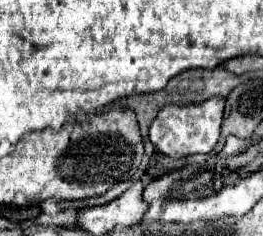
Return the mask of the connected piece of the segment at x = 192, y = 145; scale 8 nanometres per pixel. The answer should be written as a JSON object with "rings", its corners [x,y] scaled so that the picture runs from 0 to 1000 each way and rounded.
{"rings":[[[802,411],[757,445],[703,445],[703,453],[627,445],[589,496],[582,530],[567,530],[567,597],[612,657],[658,674],[711,665],[734,648],[802,648],[802,631],[833,597],[848,462],[856,462],[848,411]]]}

